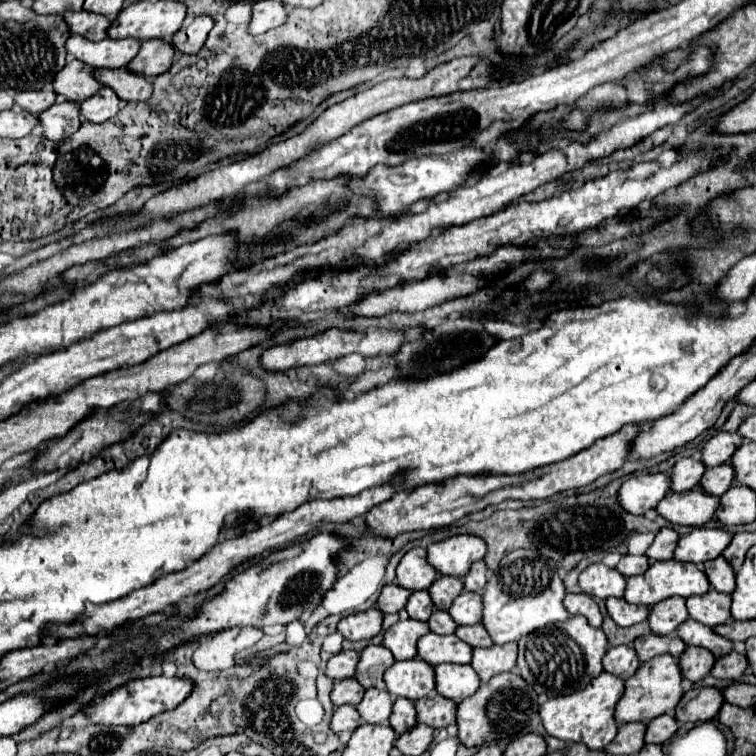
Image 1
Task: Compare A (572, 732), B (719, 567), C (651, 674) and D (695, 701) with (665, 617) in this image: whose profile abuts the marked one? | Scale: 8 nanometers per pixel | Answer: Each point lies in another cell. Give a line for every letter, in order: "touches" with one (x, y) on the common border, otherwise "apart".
A: apart
B: apart
C: apart
D: apart

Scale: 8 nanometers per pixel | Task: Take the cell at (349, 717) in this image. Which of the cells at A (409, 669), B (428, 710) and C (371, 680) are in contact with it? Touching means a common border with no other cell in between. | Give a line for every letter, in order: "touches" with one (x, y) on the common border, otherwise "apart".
A: apart
B: apart
C: apart

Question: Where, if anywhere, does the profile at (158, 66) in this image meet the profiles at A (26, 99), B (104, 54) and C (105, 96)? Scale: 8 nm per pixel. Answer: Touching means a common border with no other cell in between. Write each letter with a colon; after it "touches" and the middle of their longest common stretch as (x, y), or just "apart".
A: apart
B: touches (135, 54)
C: apart

